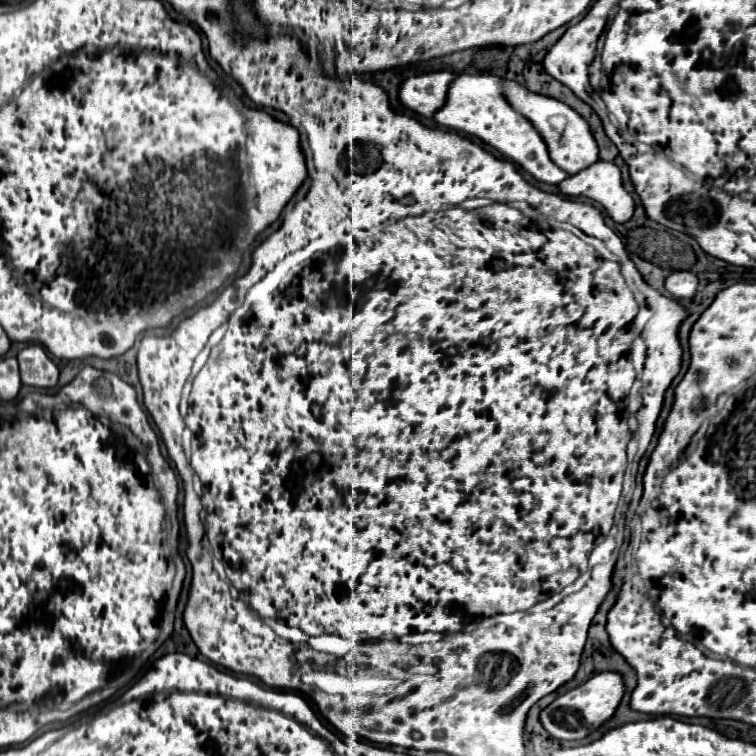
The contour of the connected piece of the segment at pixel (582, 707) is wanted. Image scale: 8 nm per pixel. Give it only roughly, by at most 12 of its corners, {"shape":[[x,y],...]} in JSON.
{"shape":[[598,673],[542,709],[558,741],[584,739],[612,717],[624,679]]}

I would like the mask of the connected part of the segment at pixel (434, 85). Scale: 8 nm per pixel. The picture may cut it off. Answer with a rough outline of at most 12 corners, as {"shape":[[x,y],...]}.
{"shape":[[450,71],[420,73],[404,79],[400,103],[430,117],[454,79]]}

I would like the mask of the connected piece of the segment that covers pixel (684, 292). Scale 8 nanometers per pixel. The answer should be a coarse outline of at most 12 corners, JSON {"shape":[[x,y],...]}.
{"shape":[[674,271],[666,291],[676,299],[696,293],[698,277],[690,271]]}

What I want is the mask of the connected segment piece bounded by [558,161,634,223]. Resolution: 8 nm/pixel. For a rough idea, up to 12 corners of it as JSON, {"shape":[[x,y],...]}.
{"shape":[[598,161],[558,183],[600,203],[616,223],[634,213],[620,169]]}

